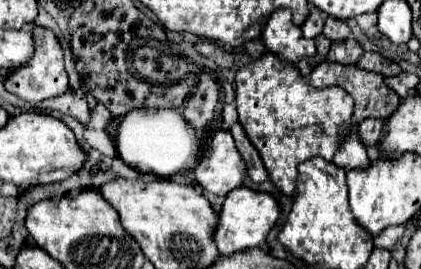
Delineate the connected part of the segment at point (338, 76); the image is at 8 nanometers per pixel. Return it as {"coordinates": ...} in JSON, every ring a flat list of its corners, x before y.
{"coordinates":[[323,62,319,64,311,76,309,76,309,84,315,86,315,88,327,88,327,86,339,86,343,88,347,94,353,96,355,100,355,114,353,118,357,122,365,120,365,118,389,118,397,106,399,106,399,96,393,92,393,90,387,90,385,82,383,82,383,76,375,74,375,72,367,72,367,70,361,70,357,66,343,66,343,64,337,64,337,62]]}

